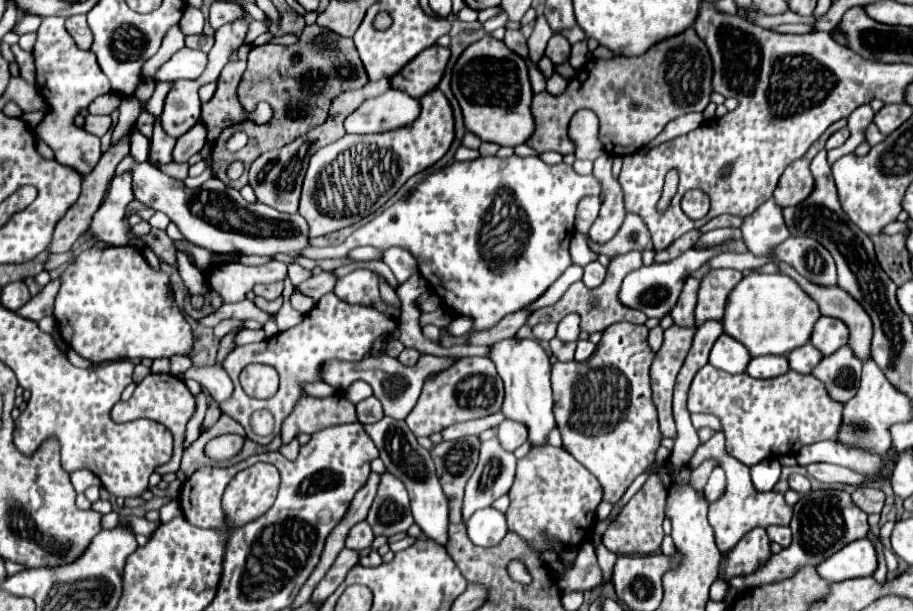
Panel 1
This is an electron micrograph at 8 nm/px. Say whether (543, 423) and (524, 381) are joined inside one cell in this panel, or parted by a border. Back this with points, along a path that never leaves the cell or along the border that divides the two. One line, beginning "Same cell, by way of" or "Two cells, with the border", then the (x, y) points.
Same cell, by way of (532, 402)

